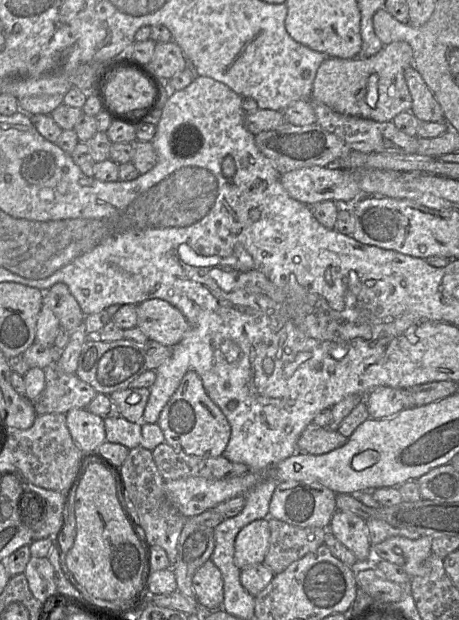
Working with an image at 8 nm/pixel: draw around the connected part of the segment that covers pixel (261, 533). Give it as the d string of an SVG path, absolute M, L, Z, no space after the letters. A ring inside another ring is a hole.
M268 519L244 526L236 536L234 562L240 570L263 563L270 544Z

